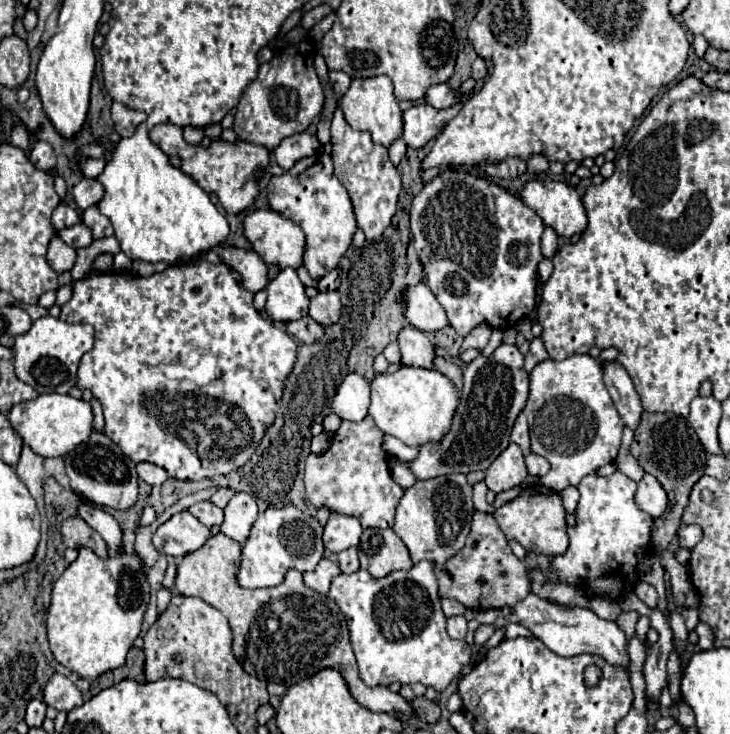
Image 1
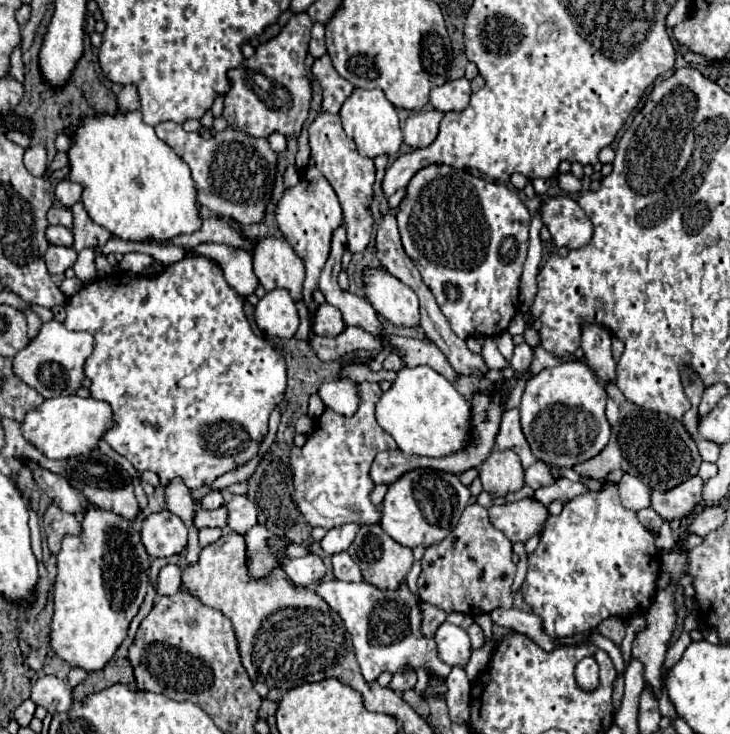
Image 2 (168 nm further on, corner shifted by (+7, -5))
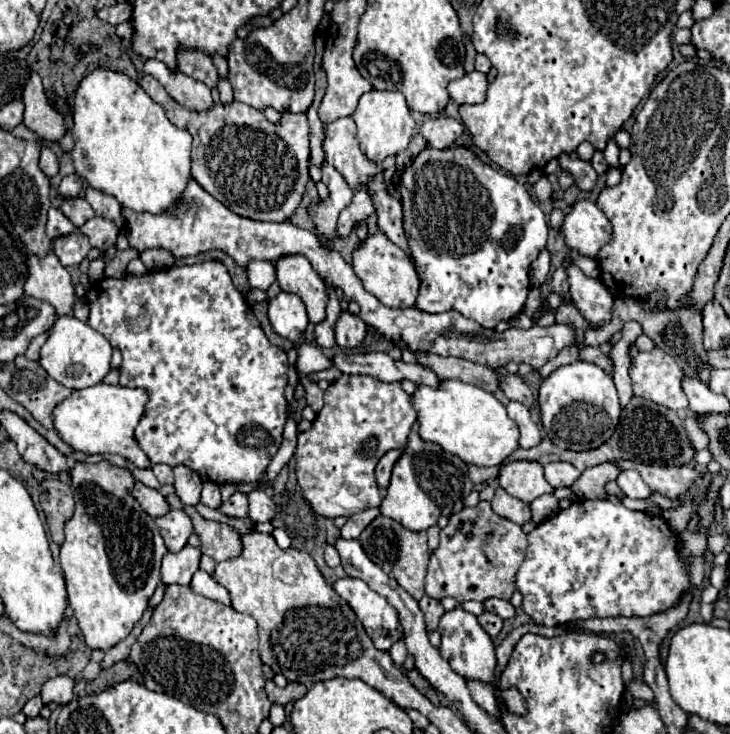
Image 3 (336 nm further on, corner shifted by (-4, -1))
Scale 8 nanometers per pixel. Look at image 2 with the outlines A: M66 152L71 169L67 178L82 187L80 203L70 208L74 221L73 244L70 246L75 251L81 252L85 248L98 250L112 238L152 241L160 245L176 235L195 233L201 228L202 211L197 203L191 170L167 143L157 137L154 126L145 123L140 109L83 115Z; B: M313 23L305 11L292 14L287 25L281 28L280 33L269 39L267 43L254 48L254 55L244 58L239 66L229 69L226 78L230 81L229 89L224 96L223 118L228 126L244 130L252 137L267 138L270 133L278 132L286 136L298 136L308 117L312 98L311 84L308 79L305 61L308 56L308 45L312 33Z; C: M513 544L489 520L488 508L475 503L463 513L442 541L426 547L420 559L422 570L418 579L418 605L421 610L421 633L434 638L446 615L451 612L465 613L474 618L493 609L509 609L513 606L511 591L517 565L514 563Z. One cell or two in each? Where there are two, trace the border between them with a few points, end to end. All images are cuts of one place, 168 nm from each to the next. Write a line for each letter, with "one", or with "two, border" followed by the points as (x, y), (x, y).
A: two, border (80, 201), (86, 212), (98, 224), (104, 226), (112, 237)
B: one
C: two, border (418, 599), (441, 608), (447, 614)

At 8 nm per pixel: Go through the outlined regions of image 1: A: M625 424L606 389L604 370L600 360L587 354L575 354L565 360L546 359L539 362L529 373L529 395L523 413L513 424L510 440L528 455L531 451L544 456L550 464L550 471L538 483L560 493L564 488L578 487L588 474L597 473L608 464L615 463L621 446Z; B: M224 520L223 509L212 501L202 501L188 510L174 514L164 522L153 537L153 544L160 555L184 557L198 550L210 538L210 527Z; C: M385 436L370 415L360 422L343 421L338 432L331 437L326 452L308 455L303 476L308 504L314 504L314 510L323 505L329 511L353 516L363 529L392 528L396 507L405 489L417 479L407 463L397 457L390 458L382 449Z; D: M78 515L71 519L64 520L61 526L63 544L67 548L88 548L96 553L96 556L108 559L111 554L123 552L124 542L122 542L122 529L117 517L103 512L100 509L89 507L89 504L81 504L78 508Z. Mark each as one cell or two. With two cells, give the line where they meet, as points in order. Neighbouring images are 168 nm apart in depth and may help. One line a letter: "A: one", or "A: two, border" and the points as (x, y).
A: two, border (524, 412), (528, 425), (531, 450)
B: two, border (187, 511), (198, 519), (209, 528)
C: two, border (390, 458), (388, 461), (390, 475), (404, 489)
D: two, border (78, 517), (81, 517), (101, 537), (111, 553)

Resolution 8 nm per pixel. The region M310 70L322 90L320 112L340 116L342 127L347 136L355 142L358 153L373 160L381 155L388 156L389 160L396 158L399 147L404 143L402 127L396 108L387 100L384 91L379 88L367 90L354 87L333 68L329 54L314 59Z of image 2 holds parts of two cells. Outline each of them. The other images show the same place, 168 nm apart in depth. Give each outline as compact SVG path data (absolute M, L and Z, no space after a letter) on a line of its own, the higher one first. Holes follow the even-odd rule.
M329 54L314 59L310 70L322 90L320 112L338 114L341 106L345 104L346 99L352 95L356 87L337 73Z
M356 88L341 106L338 116L345 133L355 142L361 156L373 160L381 155L388 156L389 160L398 156L399 147L404 143L402 127L396 108L387 100L384 91L379 88L370 90Z

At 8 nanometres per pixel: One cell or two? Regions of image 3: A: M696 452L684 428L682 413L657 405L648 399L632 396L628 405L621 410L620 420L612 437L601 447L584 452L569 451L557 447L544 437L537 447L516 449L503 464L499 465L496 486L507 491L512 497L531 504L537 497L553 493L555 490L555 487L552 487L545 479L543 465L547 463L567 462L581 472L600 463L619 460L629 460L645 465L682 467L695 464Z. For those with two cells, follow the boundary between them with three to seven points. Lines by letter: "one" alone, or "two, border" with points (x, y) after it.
A: two, border (506, 461), (527, 459), (536, 460), (542, 465)

